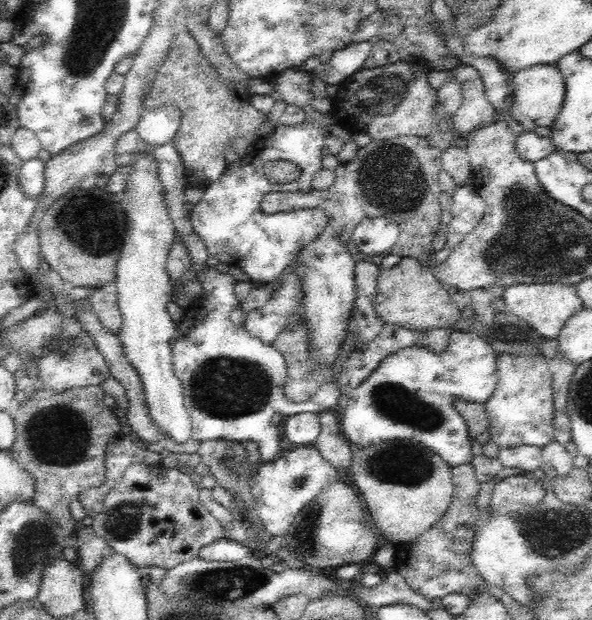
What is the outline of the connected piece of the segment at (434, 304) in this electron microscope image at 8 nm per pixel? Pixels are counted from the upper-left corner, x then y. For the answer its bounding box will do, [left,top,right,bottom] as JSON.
[372,257,461,332]

